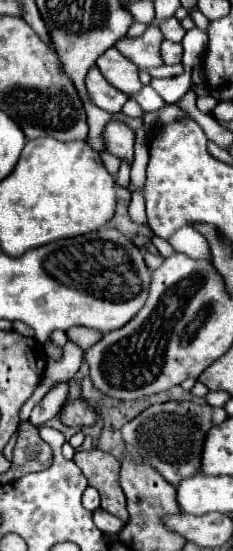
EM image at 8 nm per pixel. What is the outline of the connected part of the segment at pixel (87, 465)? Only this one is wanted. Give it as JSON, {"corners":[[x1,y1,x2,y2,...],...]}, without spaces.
{"corners":[[78,450,72,460,84,472,88,484,100,492,100,508,118,516,122,522,128,522,126,498,118,484,120,462,102,450]]}

